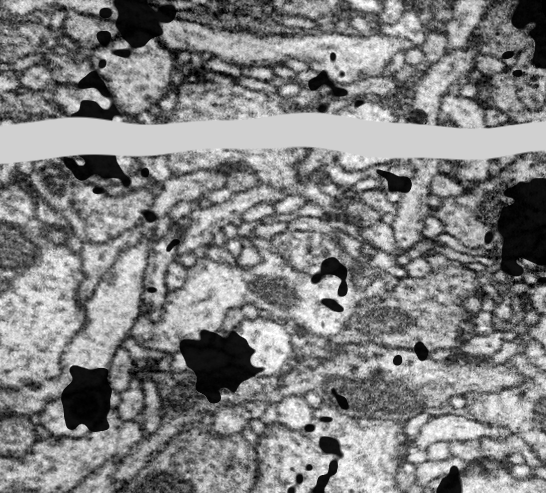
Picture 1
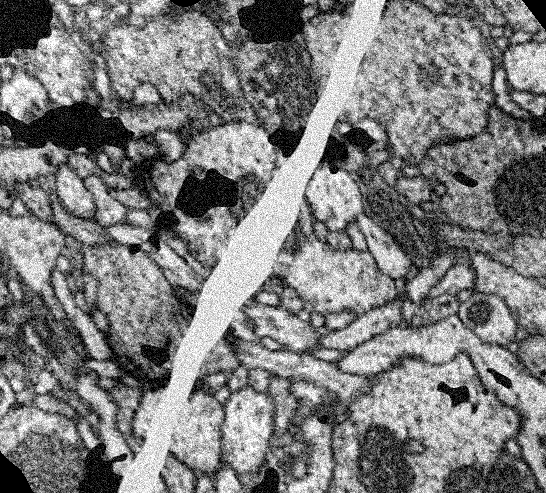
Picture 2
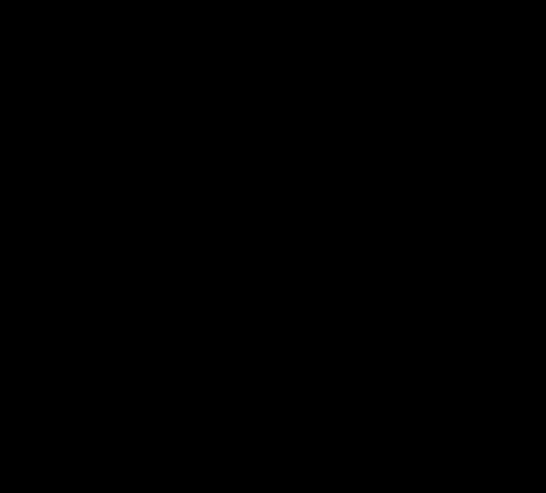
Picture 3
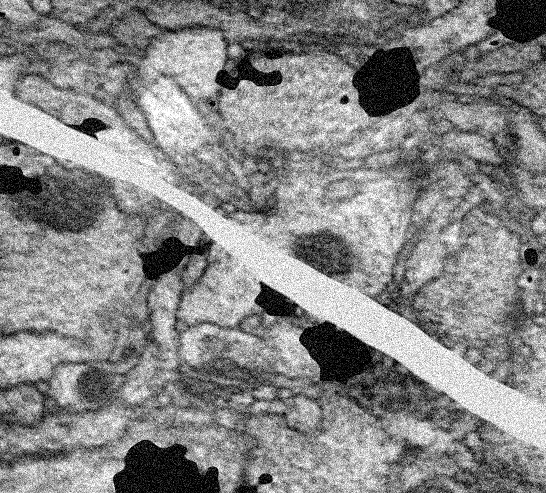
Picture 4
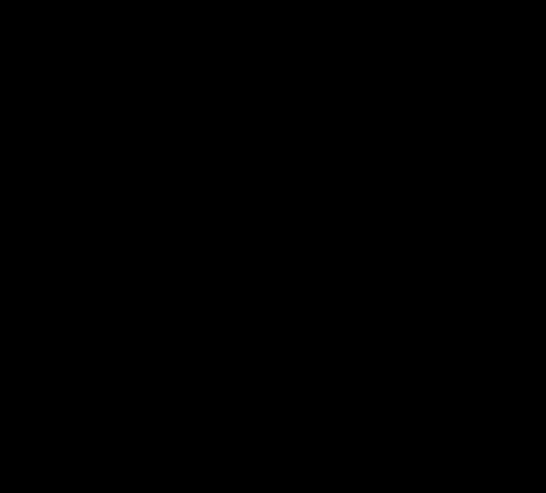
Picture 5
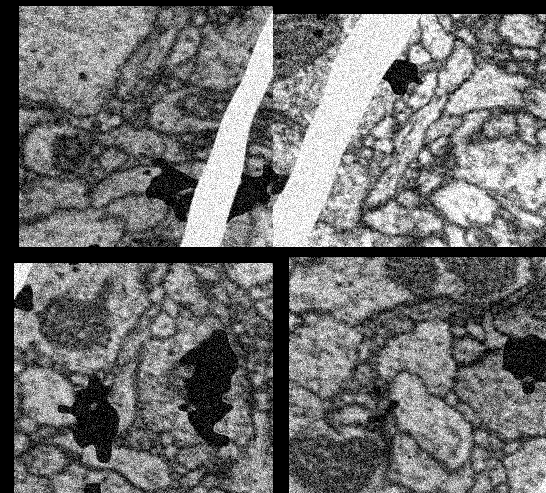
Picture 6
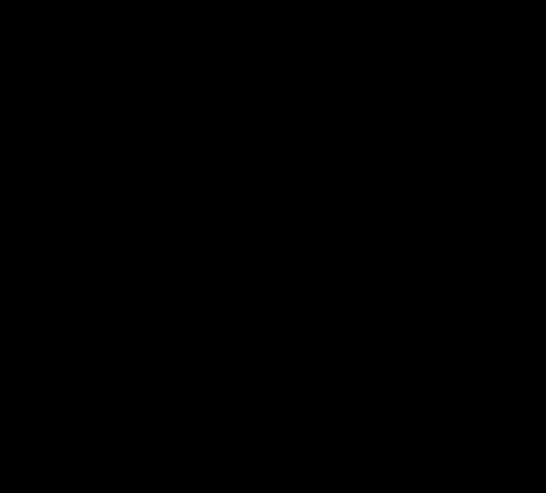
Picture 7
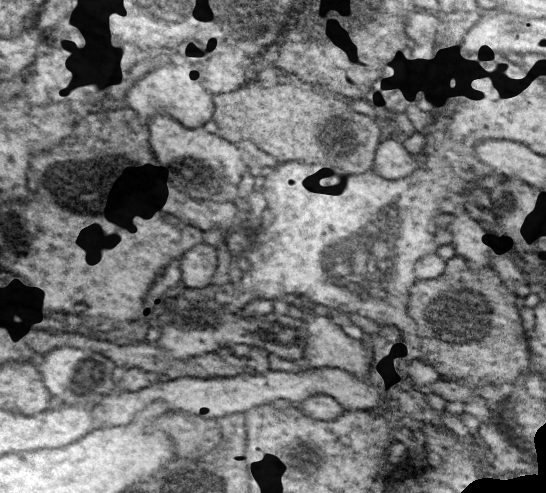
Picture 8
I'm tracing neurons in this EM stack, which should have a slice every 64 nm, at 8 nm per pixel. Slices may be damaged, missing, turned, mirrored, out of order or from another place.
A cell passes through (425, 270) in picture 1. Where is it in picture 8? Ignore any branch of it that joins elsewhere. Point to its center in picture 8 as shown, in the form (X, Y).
(424, 269)

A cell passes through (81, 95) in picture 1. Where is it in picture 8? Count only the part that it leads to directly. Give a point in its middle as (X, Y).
(211, 169)

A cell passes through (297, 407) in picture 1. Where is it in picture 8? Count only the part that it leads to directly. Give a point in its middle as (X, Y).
(321, 408)

